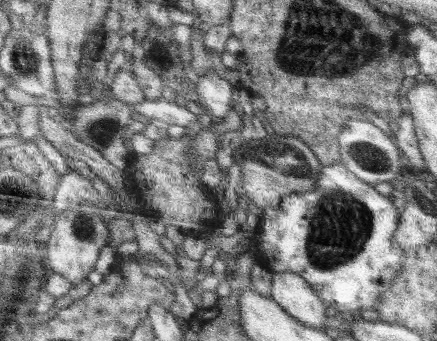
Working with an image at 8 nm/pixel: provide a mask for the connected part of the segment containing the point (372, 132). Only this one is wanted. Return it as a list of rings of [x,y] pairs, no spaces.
[[[350,119],[346,128],[338,136],[340,144],[340,158],[348,166],[348,170],[364,182],[376,185],[379,182],[389,182],[393,178],[400,178],[403,173],[405,161],[401,157],[398,147],[392,142],[388,134],[384,134],[378,126],[366,122],[366,120]]]

